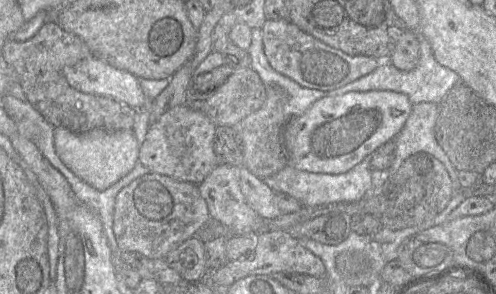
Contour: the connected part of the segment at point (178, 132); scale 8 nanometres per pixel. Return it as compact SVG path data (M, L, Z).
M185 103L175 106L153 121L139 146L139 161L151 173L199 185L219 164L213 149L217 126L203 110L194 110Z

